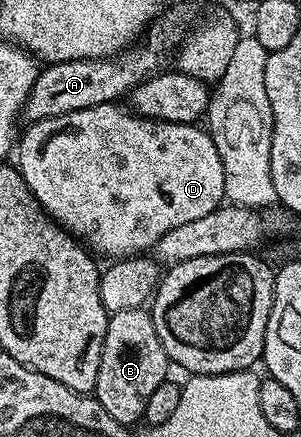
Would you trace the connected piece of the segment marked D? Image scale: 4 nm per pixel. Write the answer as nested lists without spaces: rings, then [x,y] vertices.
[[[106,103],[89,109],[77,109],[73,113],[65,113],[61,117],[49,117],[30,124],[27,132],[20,134],[17,139],[17,166],[23,174],[25,185],[31,190],[31,196],[39,202],[40,207],[47,212],[55,223],[62,225],[72,236],[84,235],[92,239],[107,257],[135,257],[146,249],[154,248],[155,242],[169,229],[177,229],[177,225],[186,225],[189,221],[197,221],[205,217],[205,213],[213,213],[225,199],[225,169],[221,165],[221,157],[217,153],[217,145],[213,145],[210,135],[202,126],[193,123],[166,123],[160,119],[145,119],[136,115],[126,106]]]

